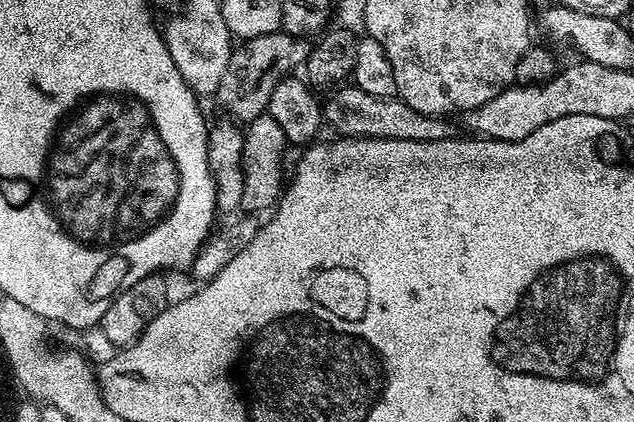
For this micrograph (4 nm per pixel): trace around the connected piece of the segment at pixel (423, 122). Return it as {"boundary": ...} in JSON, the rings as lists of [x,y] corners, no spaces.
{"boundary":[[[354,85],[341,86],[333,95],[336,96],[326,103],[326,123],[336,130],[337,136],[350,139],[397,139],[419,143],[453,138],[454,131],[447,118],[418,113],[418,109],[410,109],[410,105],[406,105],[398,97],[370,97],[370,93],[362,93],[362,89]]]}

